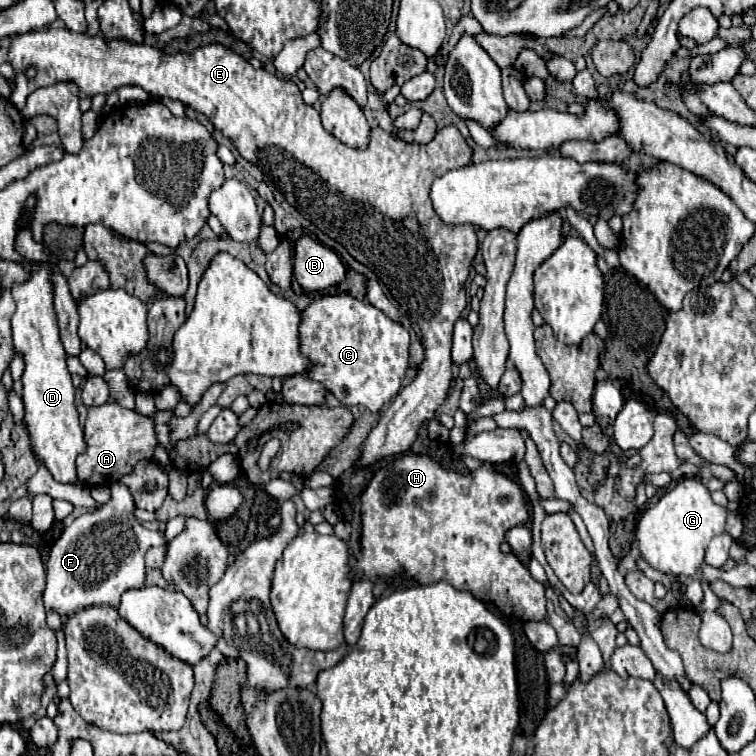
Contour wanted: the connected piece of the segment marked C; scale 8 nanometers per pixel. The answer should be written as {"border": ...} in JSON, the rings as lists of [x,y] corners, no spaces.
{"border":[[[348,293],[314,297],[312,303],[304,311],[300,311],[298,341],[300,353],[306,355],[310,361],[308,373],[304,373],[304,377],[322,383],[346,407],[364,405],[370,411],[380,411],[380,407],[386,405],[400,391],[402,379],[408,369],[410,333],[400,323],[392,321],[380,309],[366,301],[360,301]]]}

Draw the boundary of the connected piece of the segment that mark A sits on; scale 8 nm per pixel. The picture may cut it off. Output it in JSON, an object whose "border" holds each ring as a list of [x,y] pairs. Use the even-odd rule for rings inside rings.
{"border":[[[114,401],[88,409],[88,417],[84,423],[84,439],[88,447],[78,457],[76,467],[78,479],[88,487],[116,483],[120,477],[132,471],[134,463],[142,459],[152,459],[154,447],[158,443],[152,417],[144,417],[132,409],[124,409]]]}

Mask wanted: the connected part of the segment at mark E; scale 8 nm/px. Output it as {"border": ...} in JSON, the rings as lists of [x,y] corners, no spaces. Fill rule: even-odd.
{"border":[[[50,27],[50,29],[46,29],[46,31],[32,31],[32,33],[18,33],[18,35],[14,35],[14,37],[12,37],[12,43],[10,43],[10,49],[8,49],[8,61],[10,61],[10,65],[12,65],[14,71],[16,71],[16,89],[12,91],[10,101],[12,101],[18,109],[22,109],[22,103],[26,101],[26,97],[28,97],[36,87],[50,87],[50,85],[54,85],[54,83],[64,83],[64,81],[66,81],[66,83],[72,81],[72,83],[78,87],[78,95],[80,95],[80,97],[94,97],[94,95],[98,95],[98,93],[108,95],[108,93],[114,93],[114,91],[116,91],[118,87],[122,87],[122,85],[136,85],[136,87],[142,87],[144,91],[148,91],[154,99],[170,97],[170,99],[182,101],[184,105],[192,107],[194,111],[206,115],[206,119],[208,119],[224,137],[228,137],[228,139],[234,143],[234,147],[238,149],[238,153],[240,153],[246,161],[254,163],[254,165],[270,179],[270,183],[284,195],[284,199],[286,199],[294,209],[298,209],[312,225],[316,225],[322,233],[326,233],[328,237],[332,237],[334,241],[338,241],[356,261],[360,261],[362,265],[370,267],[370,269],[378,275],[378,279],[390,289],[392,297],[400,303],[400,307],[402,307],[402,309],[412,309],[412,315],[416,315],[416,323],[418,323],[420,329],[422,329],[422,345],[424,345],[424,349],[426,349],[426,359],[424,359],[424,363],[420,365],[416,379],[414,379],[410,385],[406,385],[406,387],[398,393],[398,397],[394,399],[394,403],[382,413],[378,425],[370,431],[370,435],[368,435],[366,441],[362,443],[360,455],[358,455],[358,459],[356,459],[354,465],[356,465],[358,469],[364,469],[364,467],[374,465],[378,459],[384,459],[384,457],[388,457],[388,455],[398,455],[398,453],[404,453],[404,451],[410,449],[410,445],[416,441],[418,427],[420,427],[426,419],[432,419],[434,413],[436,413],[436,409],[438,409],[438,407],[446,401],[446,397],[448,397],[448,389],[450,389],[450,381],[452,381],[452,359],[450,359],[452,337],[450,337],[450,335],[452,335],[452,327],[454,327],[456,319],[458,319],[460,313],[466,309],[466,291],[464,291],[464,285],[462,285],[462,283],[468,279],[468,271],[470,271],[472,259],[474,259],[474,255],[476,255],[476,251],[478,251],[476,227],[474,227],[474,225],[446,225],[446,223],[442,223],[440,217],[436,215],[436,211],[434,211],[434,207],[432,207],[432,199],[430,199],[430,187],[432,187],[434,179],[442,177],[442,175],[448,173],[450,169],[460,169],[460,167],[466,167],[466,165],[472,163],[472,149],[470,149],[470,145],[466,143],[466,139],[460,135],[460,131],[458,131],[456,127],[450,125],[450,127],[444,127],[444,129],[436,131],[434,139],[432,139],[430,143],[426,143],[426,145],[406,143],[406,141],[402,141],[400,137],[396,137],[396,135],[392,135],[392,133],[386,133],[386,131],[380,129],[380,127],[374,127],[374,129],[370,129],[370,143],[368,143],[368,147],[366,147],[366,149],[352,149],[352,147],[340,143],[334,135],[330,135],[330,133],[322,127],[322,123],[320,123],[320,113],[318,113],[312,105],[306,105],[306,103],[302,101],[302,95],[300,95],[300,89],[296,87],[296,83],[278,79],[276,75],[268,73],[266,69],[258,69],[258,71],[256,71],[246,59],[242,59],[240,55],[236,55],[234,51],[230,51],[230,49],[218,45],[218,43],[198,47],[198,49],[194,49],[192,53],[166,55],[166,53],[162,53],[160,49],[156,49],[156,47],[152,47],[152,45],[148,45],[148,43],[132,43],[132,41],[124,41],[124,39],[106,41],[102,35],[90,37],[90,35],[84,35],[84,33],[72,33],[72,31],[68,31],[68,29],[54,29],[54,27]],[[28,67],[34,67],[34,69],[36,69],[36,77],[32,77],[32,79],[26,77],[26,69],[28,69]]]}

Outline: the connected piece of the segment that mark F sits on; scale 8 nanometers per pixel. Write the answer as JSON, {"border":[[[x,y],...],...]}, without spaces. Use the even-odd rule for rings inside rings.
{"border":[[[112,485],[112,499],[98,511],[76,517],[52,545],[46,563],[46,611],[70,617],[92,605],[118,607],[120,597],[128,589],[144,587],[144,555],[153,545],[164,545],[164,532],[144,529],[132,515],[134,501],[126,487]]]}

